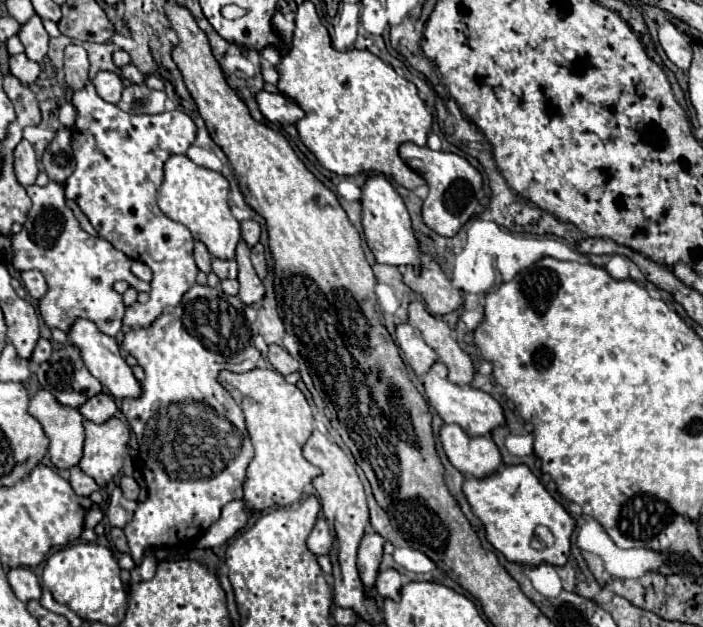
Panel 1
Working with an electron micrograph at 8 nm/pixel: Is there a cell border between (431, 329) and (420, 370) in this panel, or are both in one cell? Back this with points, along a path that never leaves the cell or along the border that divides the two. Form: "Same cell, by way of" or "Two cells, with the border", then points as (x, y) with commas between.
Two cells, with the border (408, 322), (411, 323), (411, 326), (414, 326), (415, 328), (418, 328), (421, 331), (421, 334), (423, 335), (425, 342), (437, 353), (438, 361)

